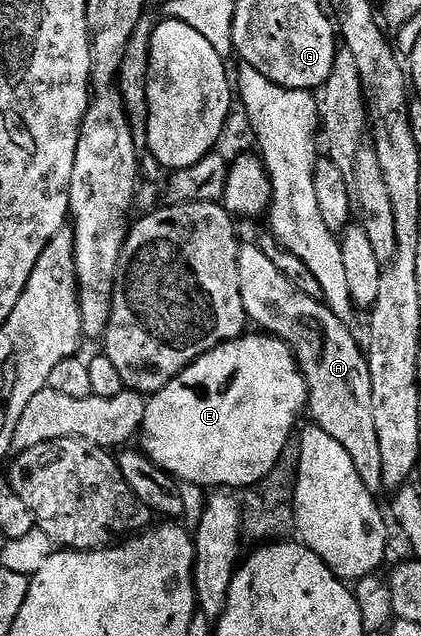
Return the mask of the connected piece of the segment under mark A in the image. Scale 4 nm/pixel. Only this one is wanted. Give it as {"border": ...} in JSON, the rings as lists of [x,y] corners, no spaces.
{"border":[[[258,245],[238,248],[238,284],[240,285],[240,297],[244,301],[247,320],[254,323],[255,328],[269,333],[285,341],[294,353],[294,359],[298,362],[298,368],[306,379],[306,397],[308,400],[308,415],[328,437],[336,437],[348,457],[352,457],[352,465],[356,465],[356,473],[360,473],[360,481],[371,493],[383,490],[382,474],[380,473],[380,441],[376,437],[376,420],[372,418],[372,377],[368,373],[366,364],[366,351],[354,340],[351,328],[325,302],[318,302],[312,297],[305,296],[297,291],[296,286],[288,281],[280,269],[265,256]]]}

